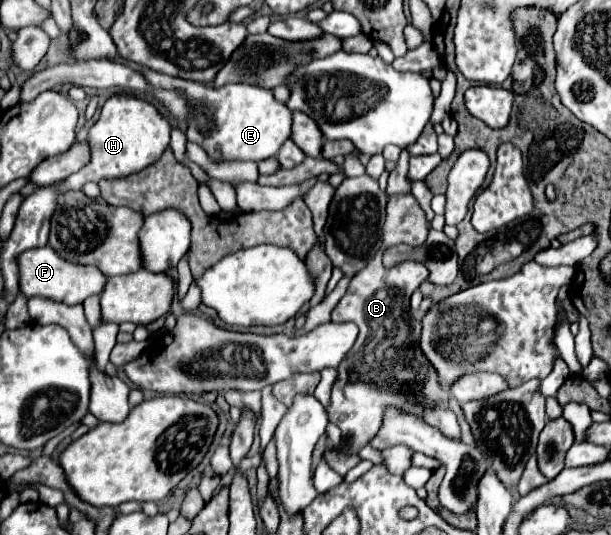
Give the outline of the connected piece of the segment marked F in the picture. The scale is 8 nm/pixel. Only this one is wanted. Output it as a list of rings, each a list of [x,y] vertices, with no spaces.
[[[49,245],[23,251],[17,257],[17,261],[19,261],[19,273],[21,273],[19,285],[21,285],[21,293],[25,297],[39,295],[39,297],[49,297],[49,299],[55,299],[55,301],[75,305],[75,303],[83,303],[91,295],[101,295],[101,291],[107,283],[107,277],[101,271],[97,271],[97,267],[69,263],[69,261],[61,259],[53,251],[53,247],[49,247]]]

